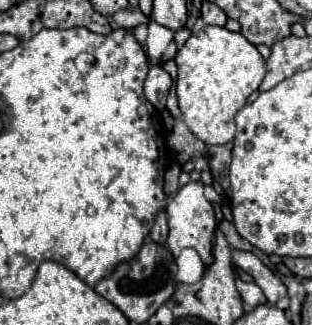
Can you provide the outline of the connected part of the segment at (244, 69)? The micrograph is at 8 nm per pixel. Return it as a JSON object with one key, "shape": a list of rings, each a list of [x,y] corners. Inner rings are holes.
{"shape":[[[203,26],[199,32],[193,32],[183,48],[175,56],[179,74],[177,74],[177,98],[183,122],[187,128],[205,144],[227,144],[235,136],[235,114],[245,106],[247,98],[257,92],[265,76],[265,60],[257,48],[237,32],[229,32],[221,26]]]}

